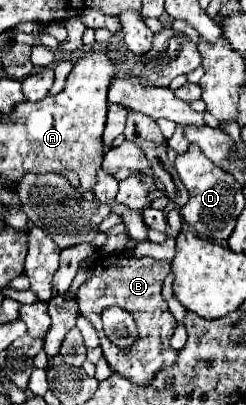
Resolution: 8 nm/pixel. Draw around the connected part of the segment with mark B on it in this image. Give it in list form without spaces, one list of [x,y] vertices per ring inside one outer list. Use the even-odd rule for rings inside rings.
[[[108,255],[96,263],[96,267],[92,269],[92,277],[78,289],[80,315],[84,315],[96,327],[98,337],[100,337],[100,347],[104,349],[104,357],[106,357],[108,365],[112,367],[114,373],[118,373],[142,387],[150,385],[154,375],[158,375],[158,371],[172,367],[176,363],[176,351],[170,347],[170,337],[178,323],[170,315],[170,309],[160,293],[168,271],[170,271],[168,261],[156,261],[152,257]],[[112,305],[118,305],[118,307],[130,311],[138,325],[140,339],[130,349],[130,353],[110,353],[114,349],[114,345],[106,339],[106,335],[102,331],[100,315],[106,307],[112,307]],[[152,355],[158,355],[158,361],[152,361]]]

